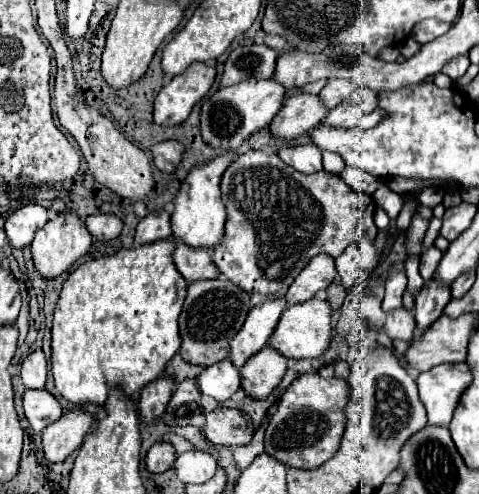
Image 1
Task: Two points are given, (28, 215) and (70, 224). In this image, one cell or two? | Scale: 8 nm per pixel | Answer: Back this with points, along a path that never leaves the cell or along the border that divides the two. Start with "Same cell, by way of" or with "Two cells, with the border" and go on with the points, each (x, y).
Two cells, with the border (30, 246), (31, 242), (33, 242), (33, 240), (35, 239), (37, 230), (40, 230), (42, 227), (45, 227), (50, 222), (51, 212)

